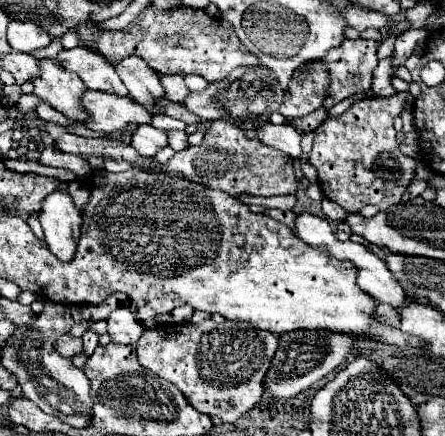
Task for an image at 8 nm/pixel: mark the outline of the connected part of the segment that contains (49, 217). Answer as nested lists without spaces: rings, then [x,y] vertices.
[[[53,191],[43,201],[43,211],[39,217],[43,231],[45,231],[45,243],[49,251],[59,261],[71,261],[77,249],[77,241],[81,235],[81,213],[73,205],[67,191]]]

